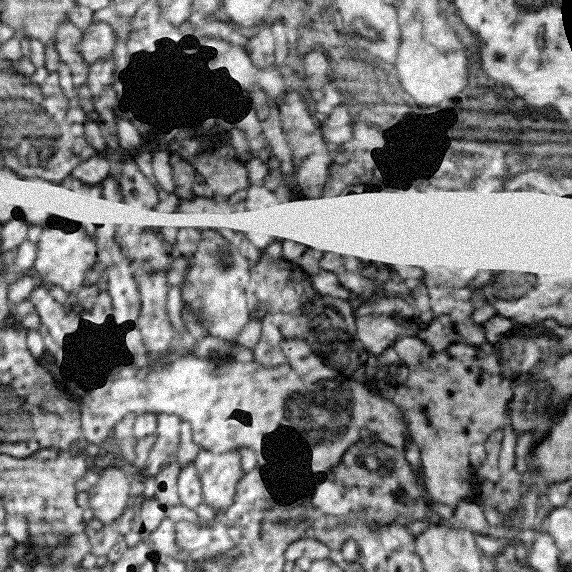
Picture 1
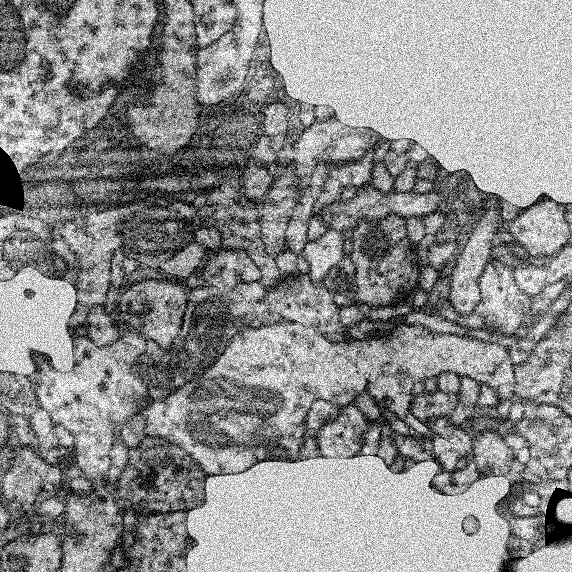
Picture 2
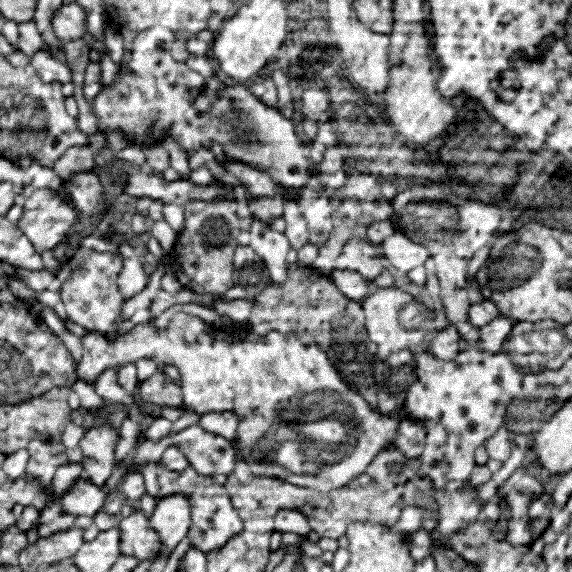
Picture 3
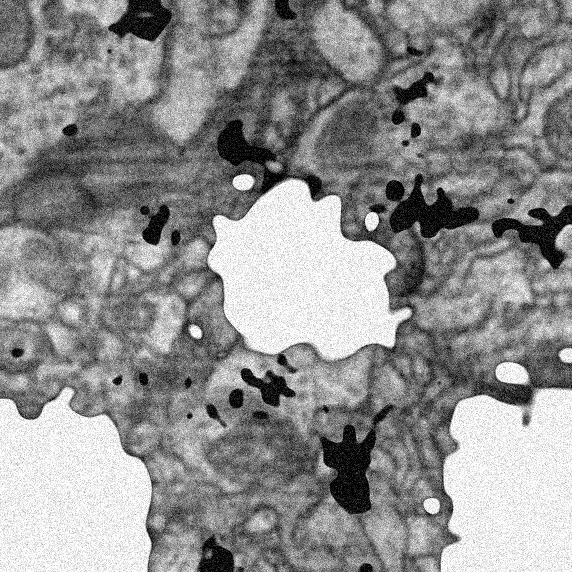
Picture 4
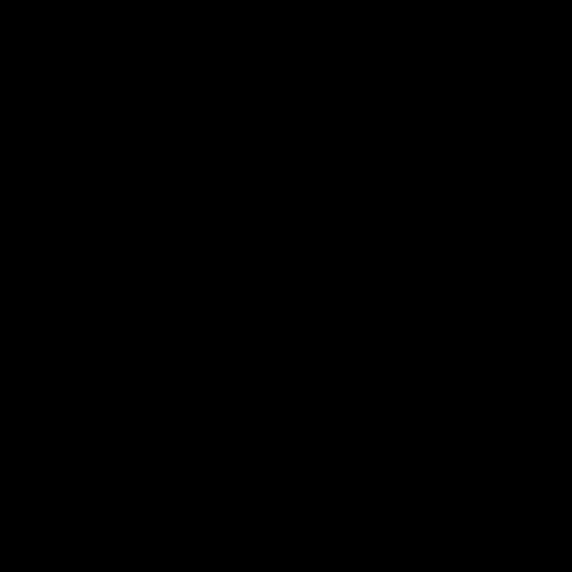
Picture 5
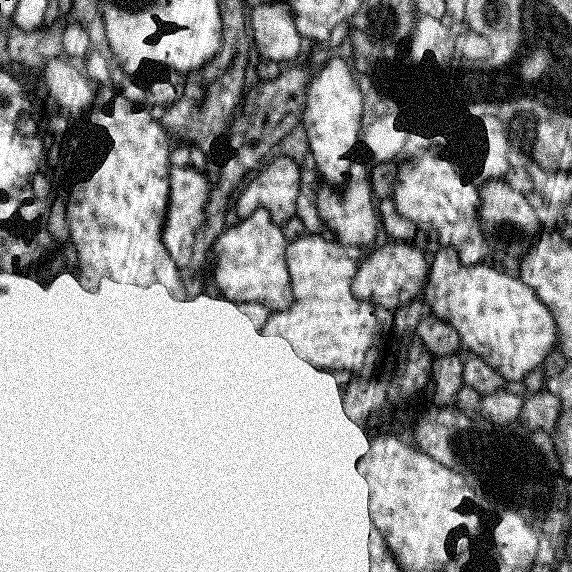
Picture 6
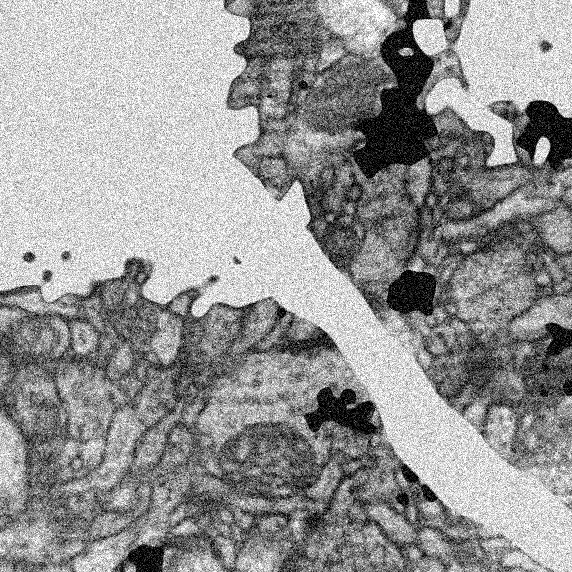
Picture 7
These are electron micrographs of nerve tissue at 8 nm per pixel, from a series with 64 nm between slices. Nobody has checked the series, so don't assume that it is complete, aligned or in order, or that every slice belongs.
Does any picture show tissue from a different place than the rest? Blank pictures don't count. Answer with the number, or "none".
6

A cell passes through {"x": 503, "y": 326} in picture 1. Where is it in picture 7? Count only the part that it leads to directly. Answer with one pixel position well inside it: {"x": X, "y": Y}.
{"x": 84, "y": 340}

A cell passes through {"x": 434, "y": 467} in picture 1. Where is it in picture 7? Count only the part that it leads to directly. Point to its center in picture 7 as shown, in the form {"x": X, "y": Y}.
{"x": 89, "y": 401}

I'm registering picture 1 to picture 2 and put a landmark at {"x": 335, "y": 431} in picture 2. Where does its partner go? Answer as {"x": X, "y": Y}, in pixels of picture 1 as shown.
{"x": 221, "y": 482}

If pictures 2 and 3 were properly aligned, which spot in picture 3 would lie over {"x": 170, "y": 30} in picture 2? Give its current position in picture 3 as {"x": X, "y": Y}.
{"x": 422, "y": 19}

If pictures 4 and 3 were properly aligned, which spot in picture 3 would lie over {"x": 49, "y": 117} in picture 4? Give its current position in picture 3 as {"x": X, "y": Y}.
{"x": 544, "y": 115}

